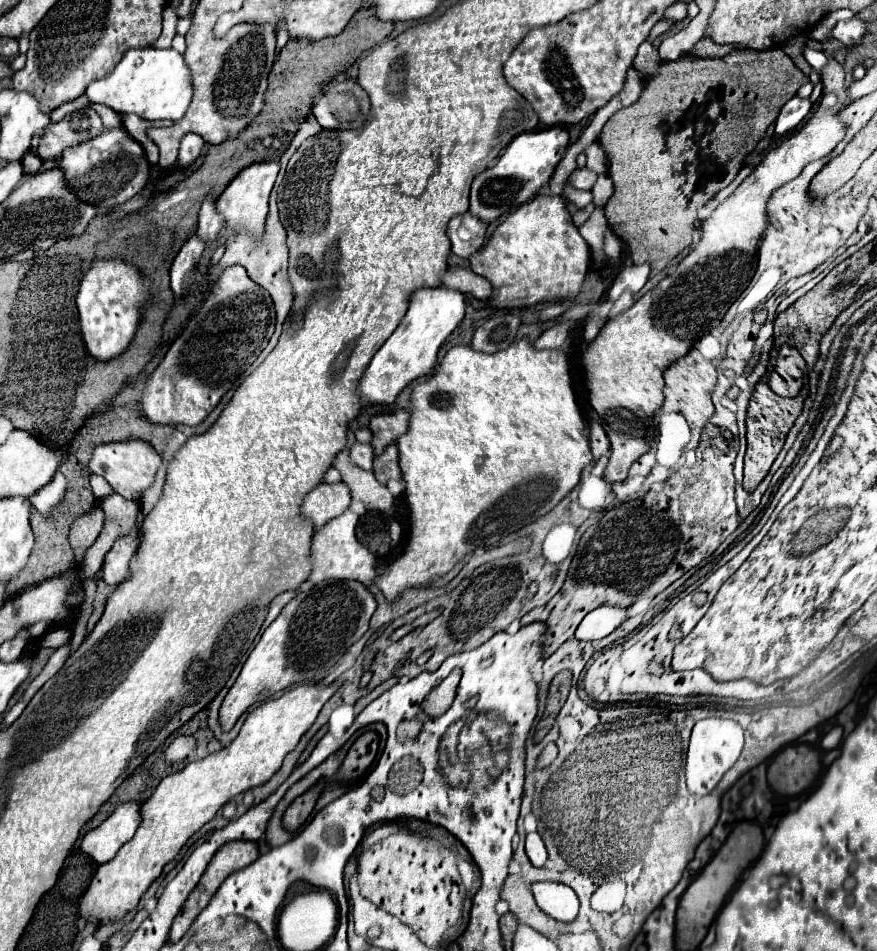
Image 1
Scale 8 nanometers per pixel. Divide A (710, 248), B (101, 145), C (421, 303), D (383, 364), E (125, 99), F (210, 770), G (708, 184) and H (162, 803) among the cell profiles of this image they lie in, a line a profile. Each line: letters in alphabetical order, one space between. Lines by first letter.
A
B
C D
E
F H
G

